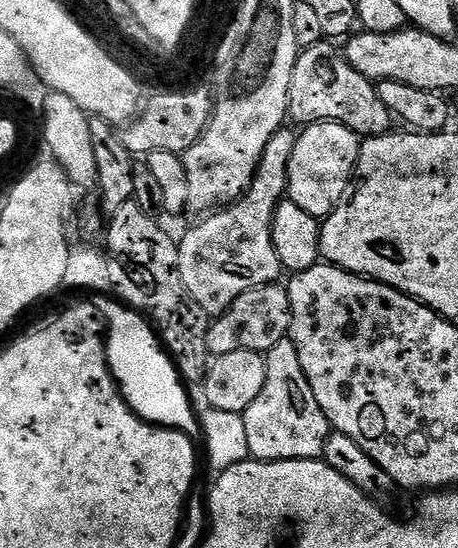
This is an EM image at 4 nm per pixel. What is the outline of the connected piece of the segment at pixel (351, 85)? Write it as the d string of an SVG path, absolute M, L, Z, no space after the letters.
M321 42L299 51L298 61L292 70L289 119L291 121L295 120L293 123L298 126L321 124L323 122L343 124L353 132L357 132L359 137L362 138L387 135L392 128L392 117L388 106L384 106L384 102L380 102L375 81L368 79L364 74L360 74L346 61L345 55L339 49L337 52L330 44L333 43Z

